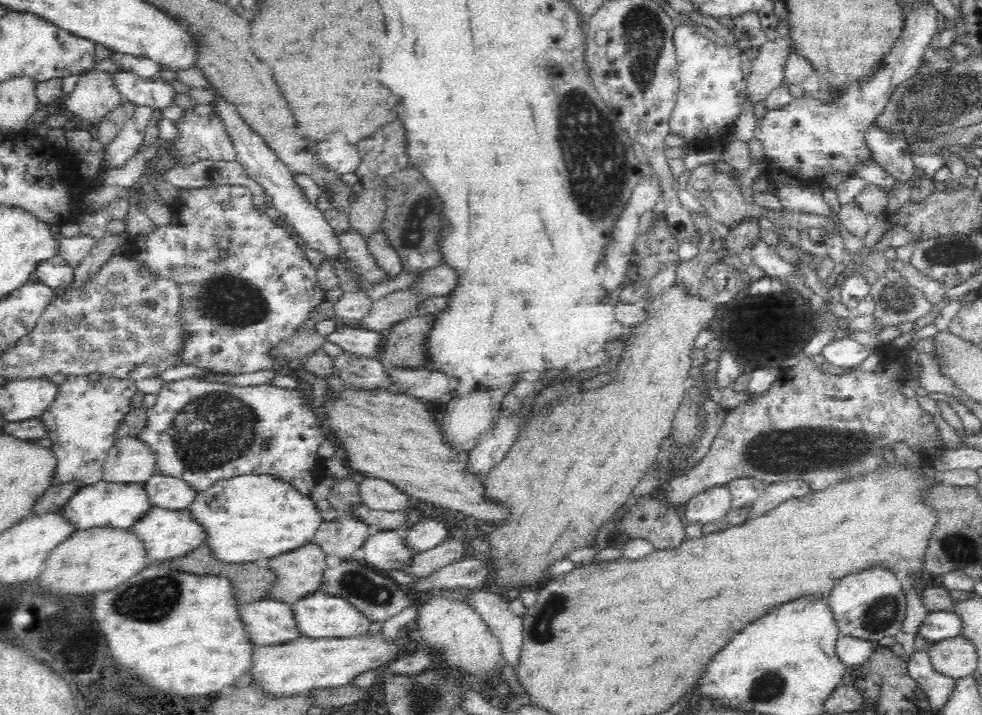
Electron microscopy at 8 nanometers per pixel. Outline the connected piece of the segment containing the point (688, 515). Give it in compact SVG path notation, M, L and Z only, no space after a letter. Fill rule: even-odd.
M728 486L710 488L681 507L682 517L685 524L706 525L726 515L732 509L731 501L732 493L728 491Z

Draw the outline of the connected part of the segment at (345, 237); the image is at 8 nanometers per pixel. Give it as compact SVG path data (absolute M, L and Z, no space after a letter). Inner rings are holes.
M350 230L346 234L341 234L340 244L347 249L348 261L355 262L359 272L363 272L363 276L370 284L375 285L395 277L378 266L369 249L367 238L358 231Z

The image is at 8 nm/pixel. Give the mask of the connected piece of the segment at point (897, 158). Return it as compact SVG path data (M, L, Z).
M876 120L866 130L862 130L862 137L864 137L864 145L870 151L870 158L877 162L886 173L893 176L896 181L907 182L914 176L914 164L912 158L905 153L904 148L907 144L907 137L903 132L896 132L892 134L886 129L882 129L876 125Z

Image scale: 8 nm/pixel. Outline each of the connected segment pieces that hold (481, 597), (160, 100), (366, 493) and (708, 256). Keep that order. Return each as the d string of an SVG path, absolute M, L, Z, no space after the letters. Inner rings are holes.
M461 592L464 600L469 600L486 620L492 634L499 640L501 656L508 666L515 668L520 664L522 652L523 617L516 615L500 594L492 592Z
M124 71L113 75L114 84L122 98L125 97L138 107L162 112L175 103L176 91L165 80L143 79Z
M365 477L359 484L362 502L372 510L396 512L408 508L410 496L386 479Z
M725 245L722 248L723 252L708 251L703 254L697 254L692 260L679 261L675 271L676 281L682 280L683 284L686 284L692 293L698 293L702 277L710 269L710 266L720 263L722 256L734 254L734 252L729 252Z

